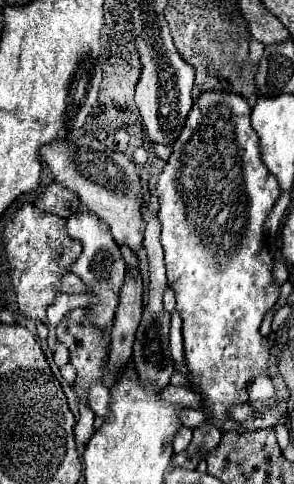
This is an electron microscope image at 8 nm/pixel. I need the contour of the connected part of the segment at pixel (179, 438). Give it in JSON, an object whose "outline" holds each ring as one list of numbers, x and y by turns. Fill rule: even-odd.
{"outline":[[180,426,178,432,174,434,174,442,172,442,174,452,176,452,176,454,178,454,178,452,184,452,184,450,188,448,188,444,190,444,190,438,192,438,192,430,186,428,186,426]]}

